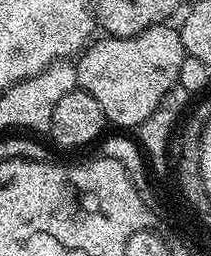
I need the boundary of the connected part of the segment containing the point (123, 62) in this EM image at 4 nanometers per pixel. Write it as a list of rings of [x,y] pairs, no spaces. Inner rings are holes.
[[[167,22],[154,24],[129,38],[104,35],[103,40],[88,44],[74,61],[78,87],[97,98],[108,125],[116,124],[119,130],[138,129],[170,88],[178,85],[185,53],[178,27],[171,26]]]

